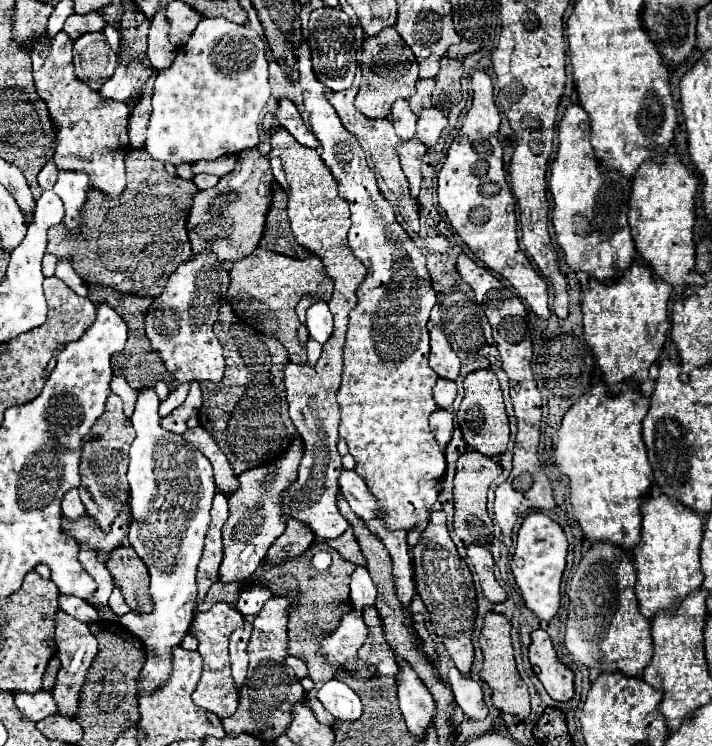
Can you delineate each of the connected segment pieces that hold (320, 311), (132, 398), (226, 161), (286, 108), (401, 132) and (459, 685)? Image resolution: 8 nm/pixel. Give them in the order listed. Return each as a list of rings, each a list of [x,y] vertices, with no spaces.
[[[317,301],[307,309],[307,329],[311,339],[319,341],[321,345],[331,337],[333,333],[333,315],[325,301]]]
[[[115,377],[115,379],[111,381],[111,391],[121,398],[124,413],[127,418],[131,418],[135,401],[137,401],[137,391],[131,389],[129,383],[123,381],[121,377]]]
[[[225,155],[225,157],[219,157],[217,161],[197,161],[197,163],[193,163],[191,171],[193,171],[193,175],[213,173],[217,177],[223,177],[223,175],[227,175],[227,173],[233,171],[235,161],[237,161],[235,155]]]
[[[287,99],[279,101],[279,109],[275,111],[275,117],[279,119],[281,127],[285,127],[301,145],[311,147],[311,149],[321,147],[321,143],[317,143],[317,137],[303,123],[303,117],[301,117],[297,105],[293,105],[291,101],[287,101]]]
[[[397,99],[391,107],[391,121],[395,125],[395,131],[401,139],[413,139],[415,137],[415,123],[417,115],[409,109],[407,99]]]
[[[455,667],[449,669],[447,681],[449,681],[453,697],[455,697],[457,705],[463,709],[463,713],[475,721],[483,721],[487,717],[487,705],[483,701],[481,685],[477,681],[473,681],[471,677],[461,675],[459,669],[455,669]]]

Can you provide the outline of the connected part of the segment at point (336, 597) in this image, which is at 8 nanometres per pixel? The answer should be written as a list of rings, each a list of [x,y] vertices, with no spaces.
[[[323,541],[313,543],[301,557],[287,559],[279,567],[271,565],[267,559],[263,559],[259,569],[255,571],[255,575],[247,579],[247,585],[251,585],[251,583],[265,585],[271,589],[271,593],[285,595],[291,601],[291,607],[289,607],[289,655],[295,655],[307,663],[309,678],[314,682],[314,687],[307,693],[309,697],[315,697],[315,691],[334,678],[337,671],[325,663],[325,657],[321,655],[321,645],[319,645],[321,635],[331,635],[337,629],[341,615],[345,615],[345,611],[353,609],[349,603],[349,581],[351,581],[351,573],[355,571],[355,565],[345,561],[339,553],[331,553],[331,557],[333,557],[331,567],[325,571],[315,571],[311,565],[311,557],[321,549],[329,551],[331,547],[325,545]]]

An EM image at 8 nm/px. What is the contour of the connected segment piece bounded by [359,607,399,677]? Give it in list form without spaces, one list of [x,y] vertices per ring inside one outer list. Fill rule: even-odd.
[[[375,607],[365,609],[363,617],[365,617],[365,625],[367,625],[369,633],[367,633],[367,639],[365,639],[363,647],[359,649],[359,657],[363,661],[375,665],[379,677],[397,677],[399,675],[399,667],[395,663],[393,649],[385,641],[383,625],[381,625],[381,619],[379,619]]]

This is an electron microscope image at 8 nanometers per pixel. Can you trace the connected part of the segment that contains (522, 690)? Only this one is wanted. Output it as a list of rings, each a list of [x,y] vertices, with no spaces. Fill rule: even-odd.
[[[489,611],[485,615],[481,635],[479,635],[479,645],[481,645],[481,651],[483,651],[485,663],[483,663],[483,669],[481,669],[479,677],[481,677],[481,681],[485,681],[491,687],[491,699],[493,699],[493,705],[497,709],[525,719],[529,715],[529,691],[527,691],[527,685],[523,683],[523,679],[517,673],[509,631],[511,631],[511,623],[507,621],[505,615],[499,615],[495,611]]]

